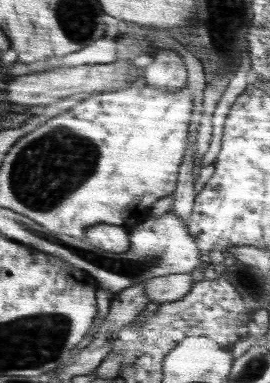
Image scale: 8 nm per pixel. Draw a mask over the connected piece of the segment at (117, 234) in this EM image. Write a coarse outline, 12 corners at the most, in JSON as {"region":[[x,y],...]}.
{"region":[[94,224],[84,230],[86,242],[109,252],[130,247],[129,229]]}

